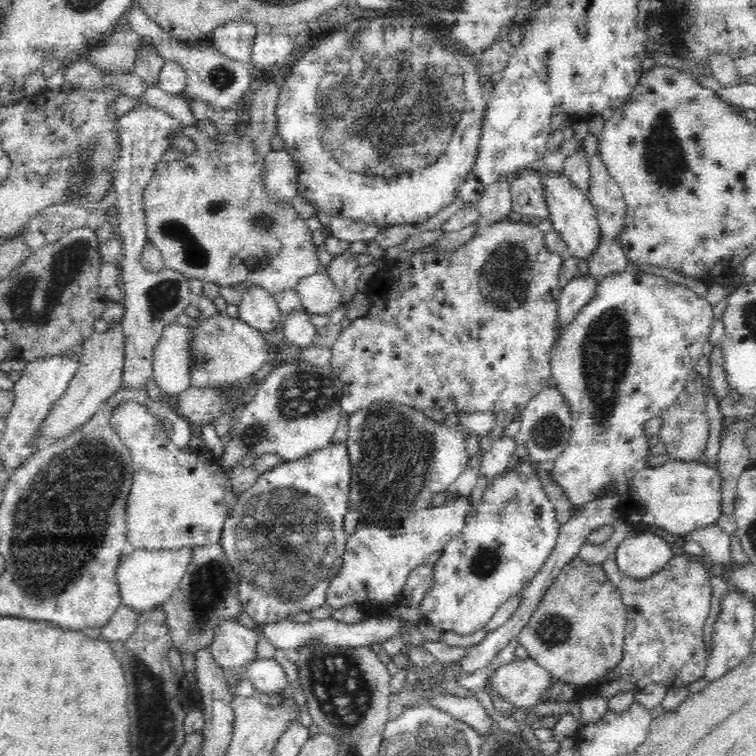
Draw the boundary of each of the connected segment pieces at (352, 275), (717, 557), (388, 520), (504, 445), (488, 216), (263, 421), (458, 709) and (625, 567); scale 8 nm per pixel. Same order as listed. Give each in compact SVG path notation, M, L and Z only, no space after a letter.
M349 252L337 254L326 269L327 275L341 292L341 302L344 304L350 302L358 292L356 284L360 280L360 270L362 270L356 257Z
M708 525L691 532L686 538L695 540L705 552L705 560L728 564L730 556L730 533L718 525Z
M387 400L372 402L368 408L351 413L345 442L352 461L349 508L360 515L360 525L363 522L380 528L402 526L402 522L414 512L431 508L432 496L438 492L447 493L448 486L455 483L470 462L461 431L445 427L442 422L428 418L422 411L416 412L406 404Z
M498 435L492 442L492 448L483 454L482 465L479 469L480 474L489 481L498 475L503 475L519 446L517 438Z
M503 178L487 186L475 206L485 224L491 225L508 218L513 207L510 183L506 181L506 178Z
M300 358L276 366L258 388L252 401L240 408L238 423L233 431L232 440L225 444L223 456L219 459L223 468L236 466L248 454L260 457L264 454L280 456L283 462L298 461L308 454L321 450L332 443L333 434L340 422L340 396L343 383L334 374L331 365L319 367Z
M442 692L427 701L428 704L449 712L454 719L467 723L476 732L486 736L494 724L494 720L486 712L486 708L475 697L460 697L458 694Z
M654 533L627 536L616 553L617 563L623 574L636 579L650 578L660 572L673 557L669 542Z

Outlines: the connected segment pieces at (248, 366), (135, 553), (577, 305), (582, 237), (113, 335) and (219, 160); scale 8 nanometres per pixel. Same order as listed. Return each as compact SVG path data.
M218 314L190 326L190 376L191 386L216 389L231 386L252 378L268 360L269 348L261 331L242 322L238 317Z
M182 546L170 550L126 550L116 571L121 602L142 612L161 607L178 590L179 583L191 563L194 549L194 546Z
M588 272L587 276L578 274L562 287L557 318L558 330L562 331L564 326L568 326L568 322L580 312L580 308L590 302L598 282L599 280Z
M555 173L540 174L540 181L548 207L548 218L568 247L567 255L588 261L590 254L598 247L601 228L597 221L596 209L587 197L587 193L580 190L563 173L560 176L556 176Z
M120 320L112 323L104 332L94 331L86 339L81 352L81 365L75 377L70 381L65 395L55 402L51 413L45 418L41 426L40 438L50 438L50 444L60 441L76 428L88 422L100 406L106 402L121 387L123 368L125 363L126 335Z
M246 133L238 138L235 142L225 141L217 144L215 140L207 134L194 140L195 151L194 156L186 156L182 160L174 160L174 162L160 161L157 164L152 180L145 186L143 194L143 209L145 212L145 223L147 230L148 243L156 246L157 250L162 253L165 260L165 266L168 269L177 270L187 276L189 279L197 278L201 281L213 282L216 285L233 287L240 282L250 286L261 286L270 294L282 292L282 290L292 290L296 288L301 278L316 273L316 268L320 266L318 262L318 252L322 251L318 246L314 246L312 232L308 230L306 222L298 215L298 212L292 207L292 203L285 198L275 198L267 190L265 185L265 156L258 154L252 142L252 136Z

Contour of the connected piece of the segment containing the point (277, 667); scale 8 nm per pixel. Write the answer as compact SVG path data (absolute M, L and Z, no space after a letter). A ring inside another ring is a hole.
M258 659L246 667L248 678L259 694L278 694L285 692L289 686L284 667L275 659Z

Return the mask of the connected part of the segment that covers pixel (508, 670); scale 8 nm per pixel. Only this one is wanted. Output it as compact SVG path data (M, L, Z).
M517 657L496 669L487 678L485 687L490 689L489 694L502 696L514 708L532 709L544 703L544 692L548 690L552 676L538 665L532 658Z

